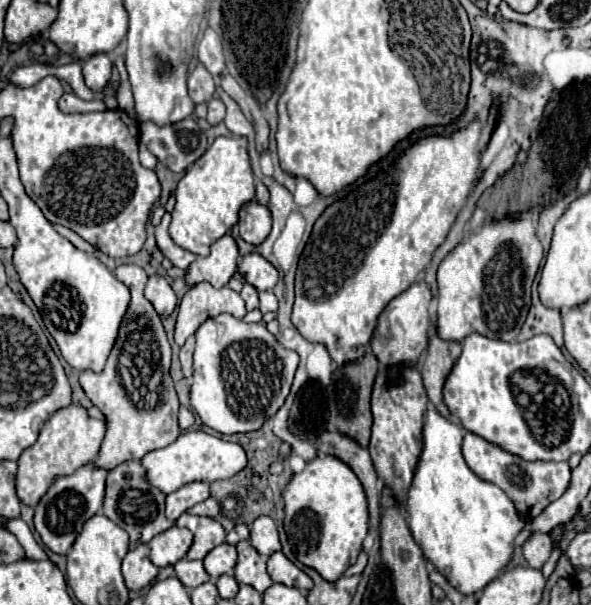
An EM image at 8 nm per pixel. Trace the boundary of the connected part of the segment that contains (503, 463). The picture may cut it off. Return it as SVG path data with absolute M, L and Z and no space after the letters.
M467 433L463 439L463 457L469 465L469 469L483 481L495 483L515 505L515 509L527 519L535 519L543 513L543 509L559 499L571 479L571 467L569 463L549 463L549 461L523 461L517 455L509 455L507 451L501 451L501 447L481 439L479 435Z

